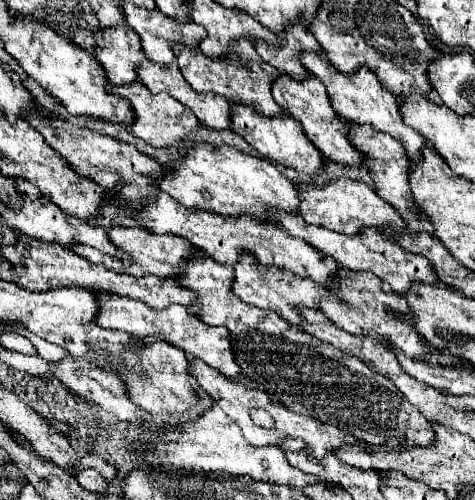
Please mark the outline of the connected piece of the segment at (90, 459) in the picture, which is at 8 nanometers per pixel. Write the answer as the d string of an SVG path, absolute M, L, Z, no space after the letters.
M95 453L88 454L79 459L70 469L70 473L81 472L88 468L97 470L106 479L114 479L117 476L116 469Z

